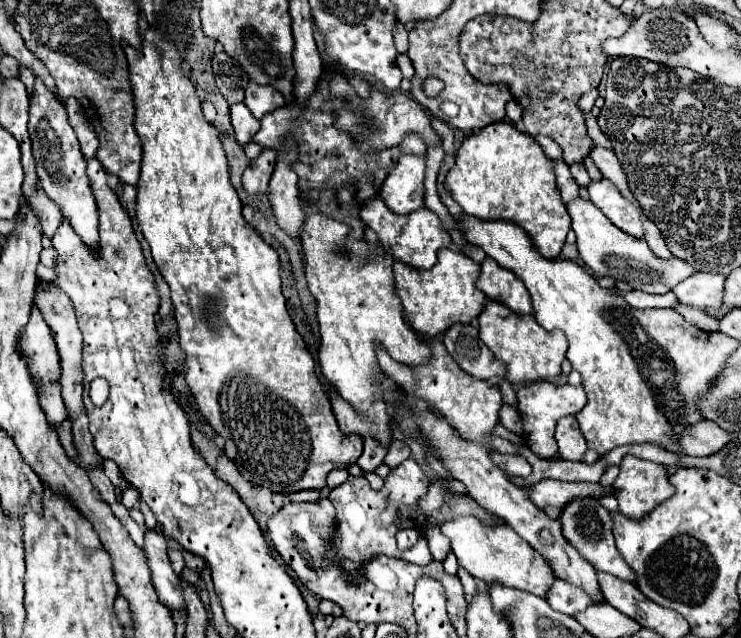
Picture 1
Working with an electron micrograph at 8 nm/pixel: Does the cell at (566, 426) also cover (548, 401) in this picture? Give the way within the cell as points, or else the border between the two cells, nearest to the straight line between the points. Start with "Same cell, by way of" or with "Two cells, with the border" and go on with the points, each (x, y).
Two cells, with the border (558, 454), (557, 440), (554, 436), (557, 421), (561, 417), (566, 417), (567, 415), (575, 416)

